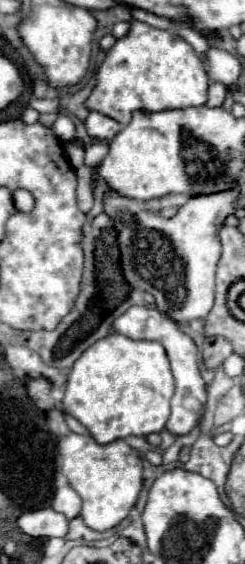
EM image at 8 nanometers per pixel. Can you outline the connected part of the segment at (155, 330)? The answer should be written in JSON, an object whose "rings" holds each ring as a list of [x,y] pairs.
{"rings":[[[130,307],[126,313],[122,313],[114,321],[114,329],[130,339],[158,341],[164,345],[168,359],[170,359],[174,379],[176,379],[176,391],[172,397],[172,413],[166,423],[166,431],[170,431],[172,435],[188,435],[194,427],[198,427],[202,423],[204,407],[208,401],[208,387],[200,375],[198,351],[196,351],[196,343],[192,341],[192,337],[186,335],[184,331],[180,331],[172,319],[168,319],[154,307]]]}

